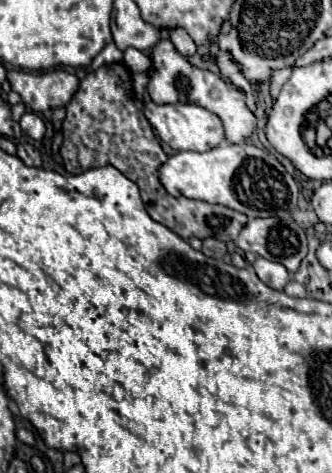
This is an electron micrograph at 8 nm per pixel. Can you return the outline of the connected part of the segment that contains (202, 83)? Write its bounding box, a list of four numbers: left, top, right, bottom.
[147,41,257,143]

